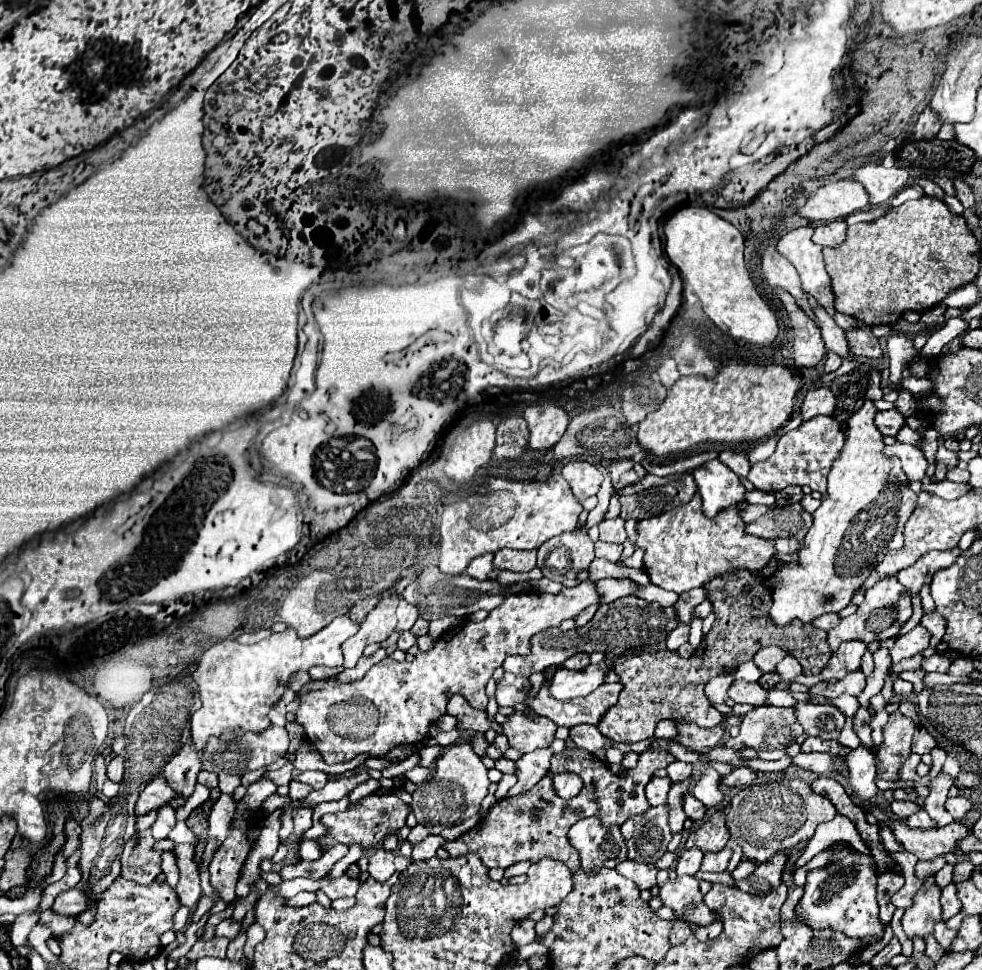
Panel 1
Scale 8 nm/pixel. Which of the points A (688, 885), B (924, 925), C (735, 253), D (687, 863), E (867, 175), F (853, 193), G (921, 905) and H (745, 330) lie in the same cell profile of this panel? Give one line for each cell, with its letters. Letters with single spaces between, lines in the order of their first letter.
A
B G
C H
D
E
F

